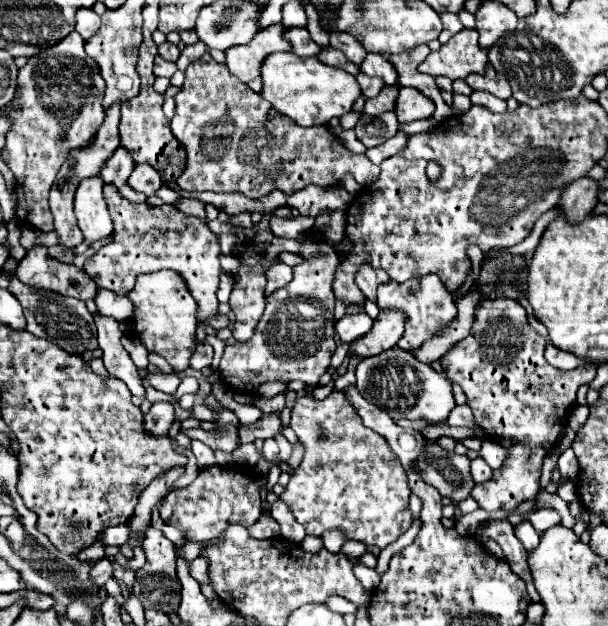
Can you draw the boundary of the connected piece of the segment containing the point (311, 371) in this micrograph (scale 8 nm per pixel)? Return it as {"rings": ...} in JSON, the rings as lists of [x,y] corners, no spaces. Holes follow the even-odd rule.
{"rings":[[[310,230],[304,236],[298,236],[302,242],[300,254],[306,258],[304,264],[294,268],[294,280],[272,292],[266,298],[266,310],[256,326],[252,340],[228,344],[220,360],[220,378],[228,386],[234,386],[236,392],[250,392],[246,386],[258,388],[266,382],[290,382],[302,380],[306,384],[318,384],[318,378],[330,366],[330,358],[336,350],[334,344],[334,272],[340,264],[338,250],[332,248],[324,234]],[[306,302],[314,306],[314,320],[298,312],[298,304]],[[290,332],[308,332],[308,342],[292,342]]]}

